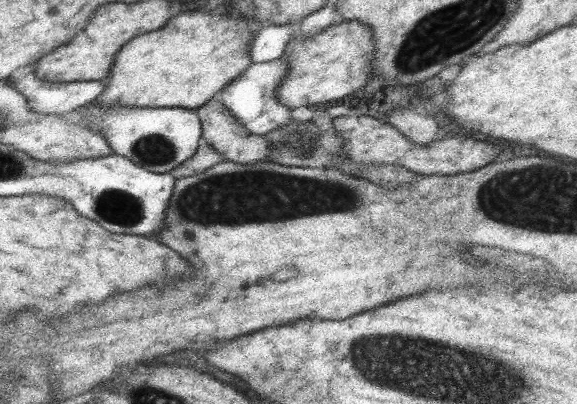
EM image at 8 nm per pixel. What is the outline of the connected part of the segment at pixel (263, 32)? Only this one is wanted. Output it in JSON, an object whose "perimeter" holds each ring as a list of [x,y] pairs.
{"perimeter":[[[255,23],[254,38],[249,43],[252,62],[260,63],[279,59],[295,32],[297,32],[297,23],[282,25]]]}

